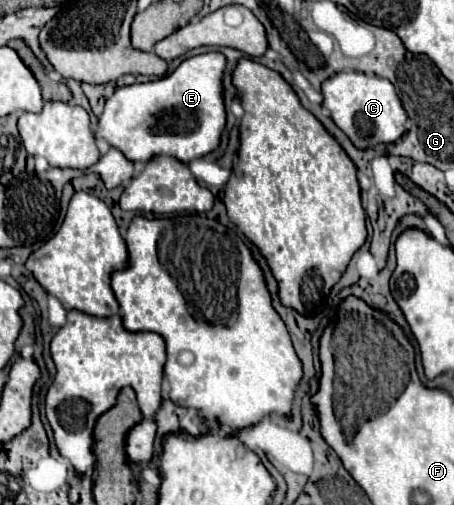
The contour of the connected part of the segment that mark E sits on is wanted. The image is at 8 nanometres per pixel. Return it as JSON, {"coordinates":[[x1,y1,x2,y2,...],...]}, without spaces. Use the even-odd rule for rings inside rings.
{"coordinates":[[212,51,182,61,174,73,158,81,118,87,104,105,104,111,98,119,96,137,104,139,110,147,122,151,126,159,132,163,136,161,148,163,156,155,168,155,182,163,190,163,194,159,212,153,214,149,218,149,222,131,226,127,226,107,224,107,224,87,222,87,224,69,226,69,226,57,218,51]]}

